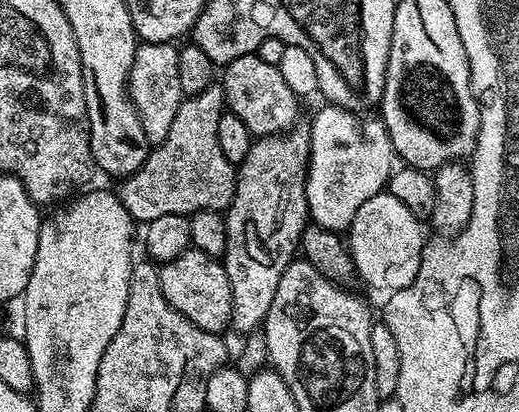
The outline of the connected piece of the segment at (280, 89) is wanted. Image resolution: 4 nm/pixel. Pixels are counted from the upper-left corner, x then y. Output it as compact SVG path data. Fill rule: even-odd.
M248 53L235 59L230 65L224 66L219 81L225 90L225 103L228 112L239 115L243 123L247 123L247 131L251 131L254 138L274 137L277 133L286 133L294 128L297 121L297 104L299 98L287 87L283 75L276 65L263 63L256 53Z

